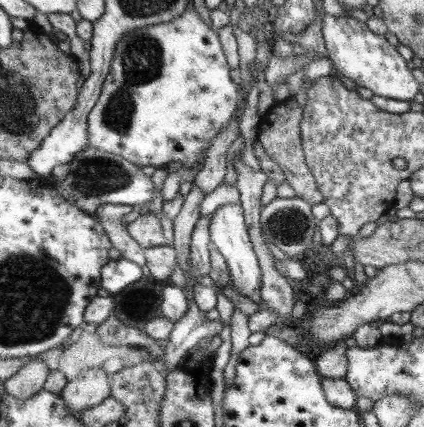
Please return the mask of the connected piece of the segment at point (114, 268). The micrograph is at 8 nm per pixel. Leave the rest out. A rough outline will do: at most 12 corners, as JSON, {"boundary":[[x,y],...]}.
{"boundary":[[120,257],[102,271],[102,288],[118,294],[144,274],[139,263]]}

